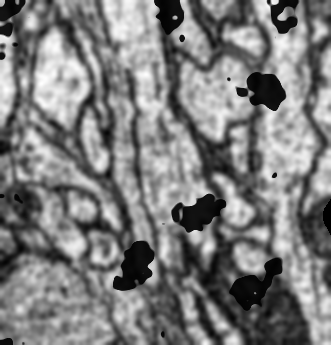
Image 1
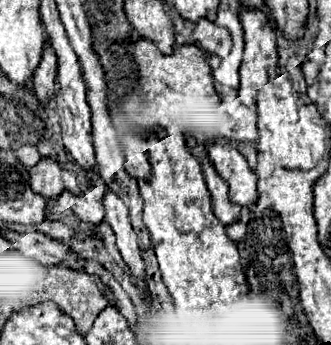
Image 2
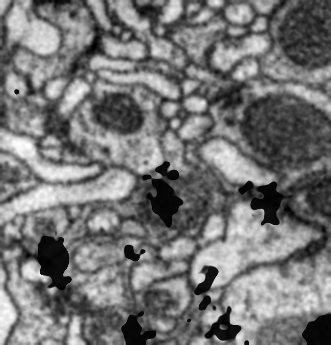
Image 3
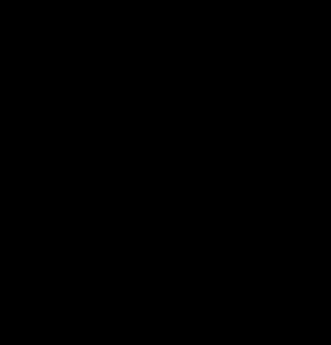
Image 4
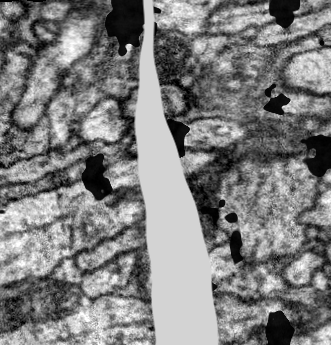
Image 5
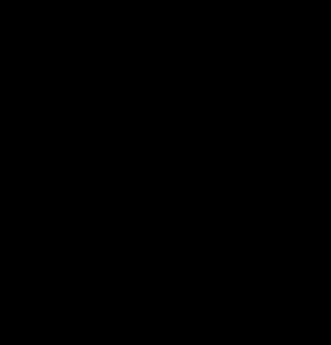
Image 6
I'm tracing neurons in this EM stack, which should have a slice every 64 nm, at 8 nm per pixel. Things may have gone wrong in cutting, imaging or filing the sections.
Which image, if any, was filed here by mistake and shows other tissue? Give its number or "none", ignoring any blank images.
3

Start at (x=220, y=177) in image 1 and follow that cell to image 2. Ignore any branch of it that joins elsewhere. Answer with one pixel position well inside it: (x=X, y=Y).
(x=232, y=167)

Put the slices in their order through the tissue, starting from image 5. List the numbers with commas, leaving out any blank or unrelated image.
5, 2, 1

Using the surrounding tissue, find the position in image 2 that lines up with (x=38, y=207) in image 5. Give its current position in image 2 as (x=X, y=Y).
(x=174, y=267)

